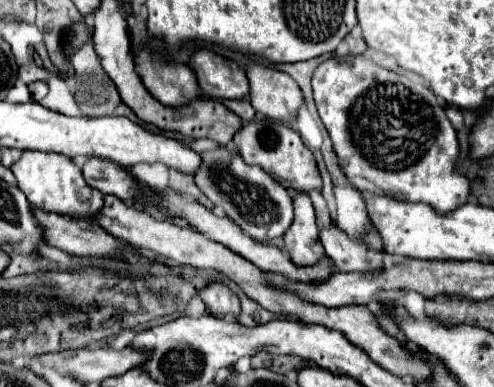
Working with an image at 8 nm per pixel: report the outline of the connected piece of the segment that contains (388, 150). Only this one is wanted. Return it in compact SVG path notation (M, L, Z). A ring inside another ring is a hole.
M333 56L325 60L313 74L313 98L317 112L333 140L339 164L347 180L357 190L407 202L425 202L437 212L449 212L467 202L469 182L463 174L453 170L453 162L459 154L455 128L427 86L403 72L399 74L383 68L365 56Z

